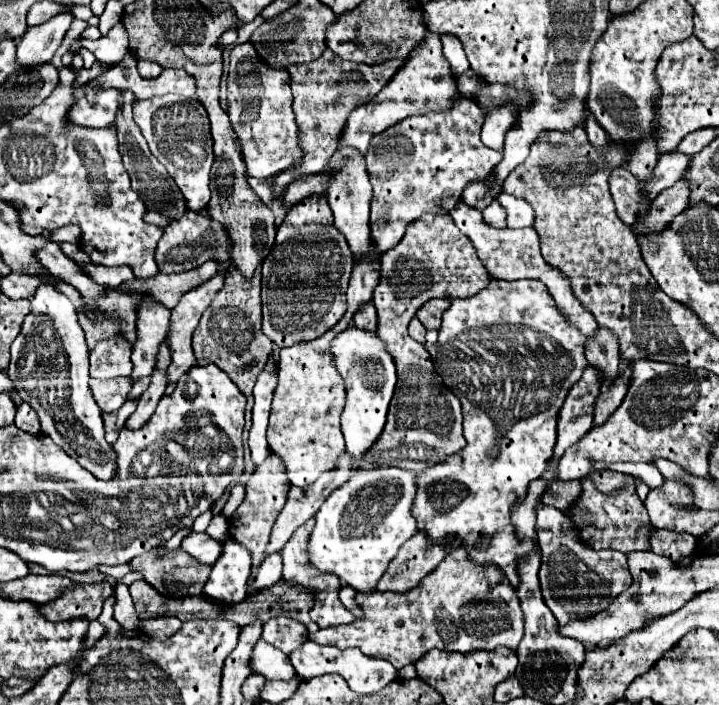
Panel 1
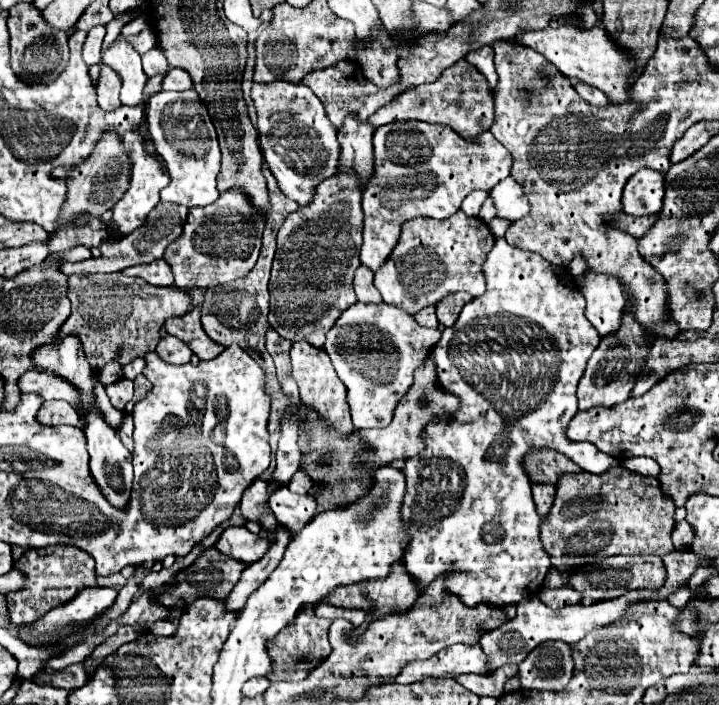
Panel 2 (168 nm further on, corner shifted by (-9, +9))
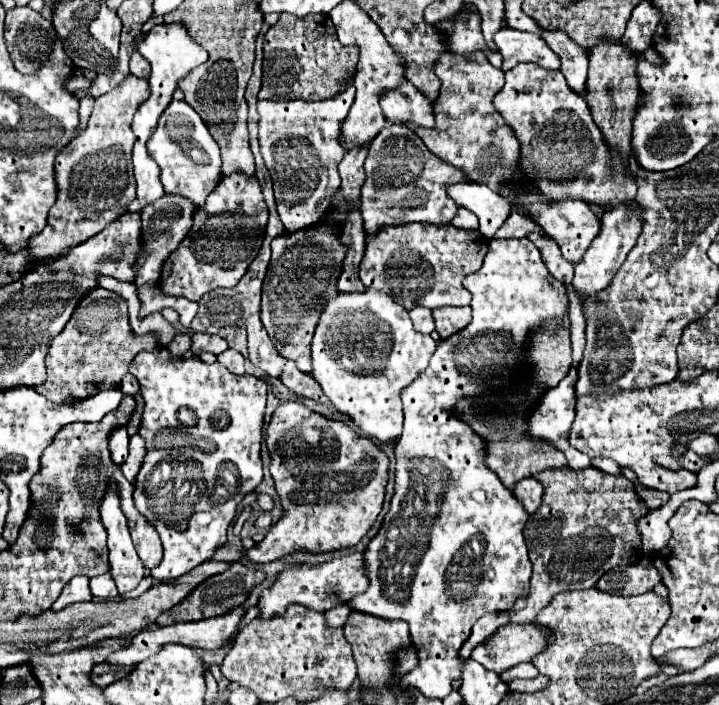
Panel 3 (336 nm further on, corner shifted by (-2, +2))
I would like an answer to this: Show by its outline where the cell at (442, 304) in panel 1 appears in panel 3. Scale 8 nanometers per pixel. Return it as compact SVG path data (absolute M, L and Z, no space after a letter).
M438 307L438 309L434 309L436 331L440 333L442 339L468 327L470 319L472 319L470 307Z

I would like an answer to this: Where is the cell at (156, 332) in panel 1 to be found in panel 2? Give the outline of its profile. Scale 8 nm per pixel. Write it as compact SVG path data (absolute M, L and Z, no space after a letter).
M137 358L137 360L131 360L125 368L123 368L123 376L129 378L129 380L135 380L145 368L145 358Z

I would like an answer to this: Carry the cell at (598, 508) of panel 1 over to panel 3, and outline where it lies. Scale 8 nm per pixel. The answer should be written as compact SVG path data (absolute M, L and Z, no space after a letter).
M588 467L586 471L574 471L574 469L550 469L550 471L540 471L534 475L544 487L542 503L536 513L530 515L526 529L524 529L524 539L528 545L530 561L534 565L532 579L530 579L530 593L524 599L518 599L514 607L508 611L508 621L510 623L532 623L542 607L554 599L556 593L570 591L570 589L590 589L598 583L598 579L610 571L616 565L630 565L640 559L642 553L642 541L640 533L636 529L636 519L648 513L646 505L638 499L634 493L632 481L628 481L624 475L610 475L604 471L598 471L594 467Z

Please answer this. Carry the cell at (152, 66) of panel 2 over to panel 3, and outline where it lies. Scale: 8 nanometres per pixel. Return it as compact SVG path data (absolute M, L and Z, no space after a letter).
M134 51L130 57L130 73L136 77L142 77L142 79L150 77L150 63L138 51Z

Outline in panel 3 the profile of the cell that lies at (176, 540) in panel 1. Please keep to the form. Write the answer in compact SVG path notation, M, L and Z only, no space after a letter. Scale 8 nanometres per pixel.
M110 485L102 507L100 507L102 523L108 531L108 551L110 551L110 575L118 587L118 593L124 595L138 587L144 579L144 565L132 545L130 531L126 527L126 517L120 509L118 491Z

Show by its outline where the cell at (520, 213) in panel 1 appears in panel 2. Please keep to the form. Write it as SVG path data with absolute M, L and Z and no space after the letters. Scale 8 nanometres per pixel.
M513 178L501 180L491 192L491 198L497 208L497 216L505 220L519 220L521 216L529 214L529 200L525 200L525 192Z

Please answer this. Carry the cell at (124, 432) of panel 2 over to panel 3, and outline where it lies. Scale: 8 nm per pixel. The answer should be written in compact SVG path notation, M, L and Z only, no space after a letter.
M132 435L130 437L130 453L128 453L126 463L122 465L122 473L130 483L134 483L134 479L144 463L144 455L146 455L146 443L142 441L140 435Z

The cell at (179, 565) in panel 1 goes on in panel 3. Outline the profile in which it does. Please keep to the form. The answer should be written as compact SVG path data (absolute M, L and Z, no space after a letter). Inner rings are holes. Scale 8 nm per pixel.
M232 563L228 571L214 575L212 579L206 579L204 583L200 583L182 603L178 603L176 607L172 607L170 611L162 613L156 623L158 625L170 625L170 623L184 623L184 621L200 621L200 619L210 619L210 617L218 617L218 615L226 615L226 611L230 611L230 607L236 607L238 603L246 603L250 591L260 585L266 579L266 573L262 569L250 569L242 563ZM170 617L176 617L178 621L168 621Z

